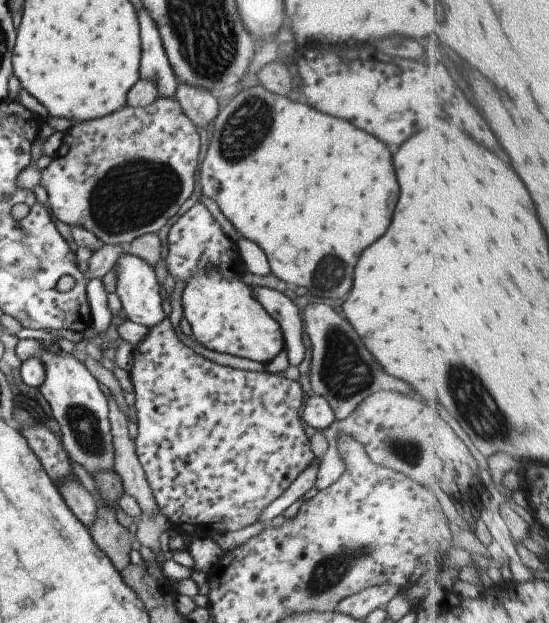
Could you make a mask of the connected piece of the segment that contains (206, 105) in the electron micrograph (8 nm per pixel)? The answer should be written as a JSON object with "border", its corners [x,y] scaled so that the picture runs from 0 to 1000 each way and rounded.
{"border":[[[324,132],[319,159],[333,175],[333,183],[339,183],[355,202],[377,205],[399,183],[395,152],[384,151],[381,144]]]}

